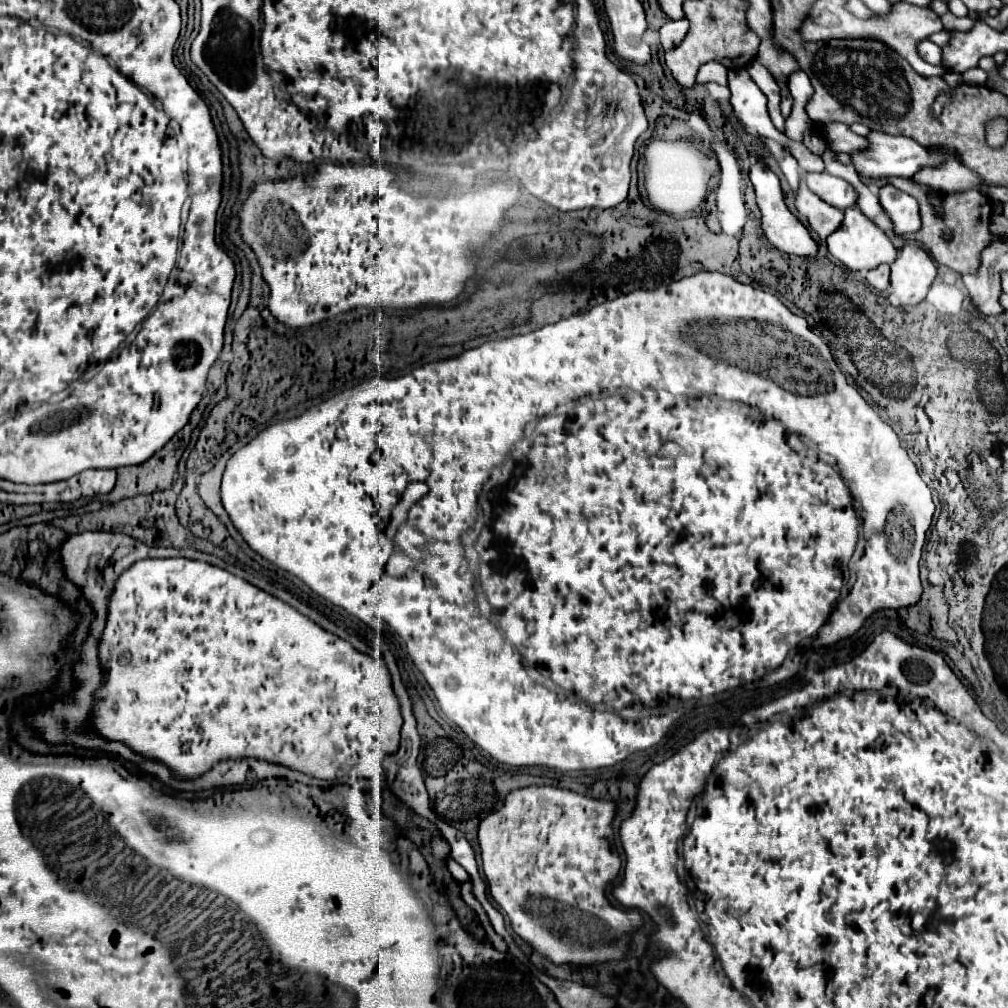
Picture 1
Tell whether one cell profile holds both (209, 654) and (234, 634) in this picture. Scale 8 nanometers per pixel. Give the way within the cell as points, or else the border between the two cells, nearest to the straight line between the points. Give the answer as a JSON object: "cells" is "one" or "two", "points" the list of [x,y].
{"cells":"one","points":[[214,648],[220,644]]}

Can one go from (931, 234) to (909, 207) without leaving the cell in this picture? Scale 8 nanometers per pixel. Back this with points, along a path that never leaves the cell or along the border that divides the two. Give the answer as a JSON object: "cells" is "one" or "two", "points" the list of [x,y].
{"cells":"two","points":[[890,186],[900,188],[901,190],[907,192],[907,194],[912,194],[919,201],[920,204],[920,213],[922,218],[921,230],[903,236]]}

